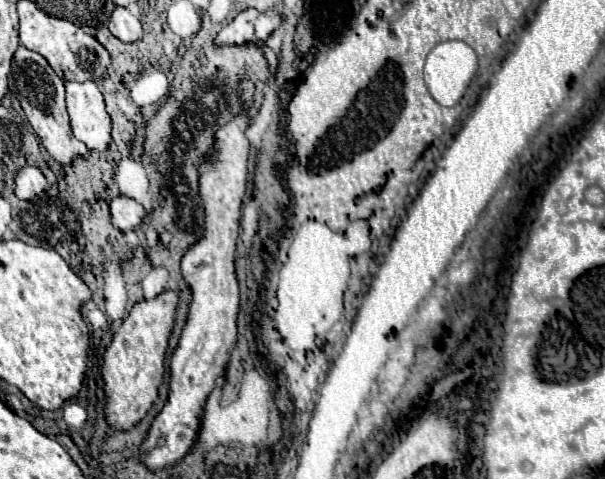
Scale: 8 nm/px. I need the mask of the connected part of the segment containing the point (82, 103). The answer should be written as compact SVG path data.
M92 80L86 82L66 82L66 106L72 122L72 132L90 150L106 150L110 144L110 116L104 108L104 98Z

